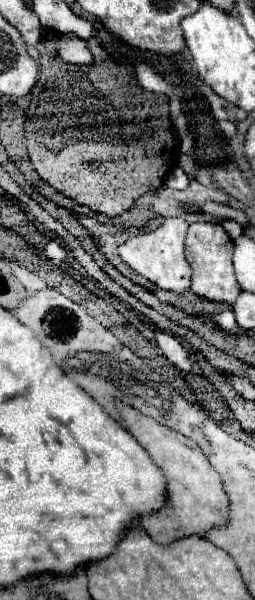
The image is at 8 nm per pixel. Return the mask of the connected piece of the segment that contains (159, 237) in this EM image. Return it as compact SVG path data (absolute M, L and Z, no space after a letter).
M169 218L157 226L157 230L147 232L143 236L135 236L119 246L121 260L133 268L137 274L147 278L149 282L157 284L161 290L183 294L191 286L191 270L183 256L185 246L185 220L183 218Z

